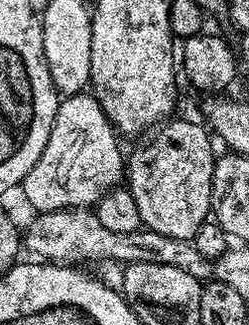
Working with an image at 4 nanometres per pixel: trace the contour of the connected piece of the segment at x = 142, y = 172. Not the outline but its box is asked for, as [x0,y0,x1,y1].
[125,119,217,241]

